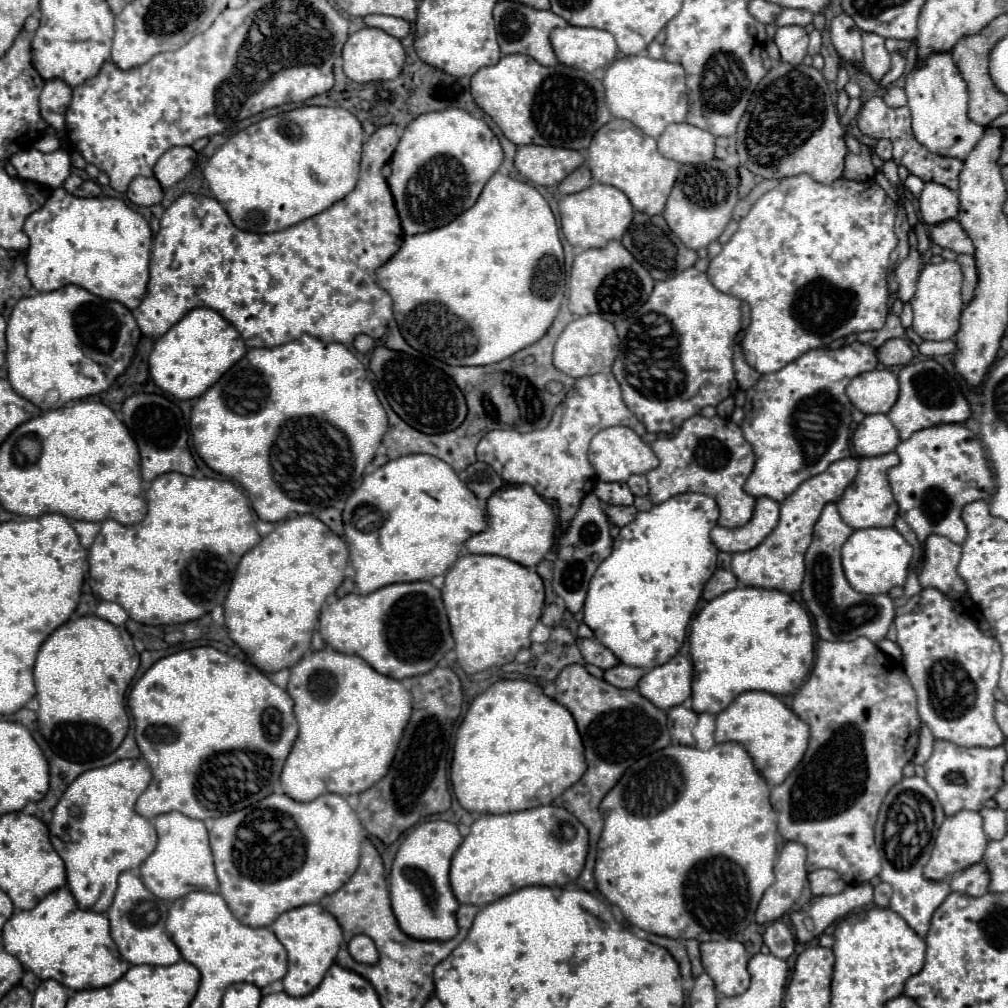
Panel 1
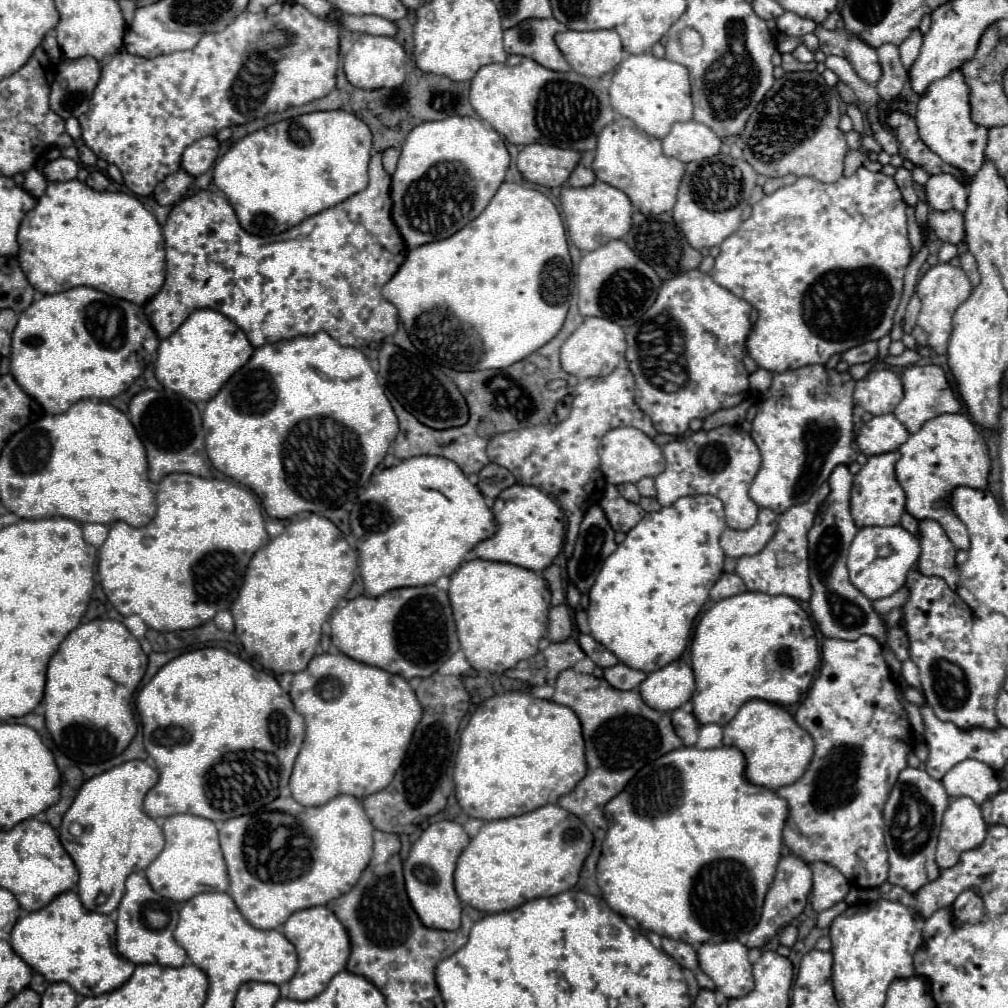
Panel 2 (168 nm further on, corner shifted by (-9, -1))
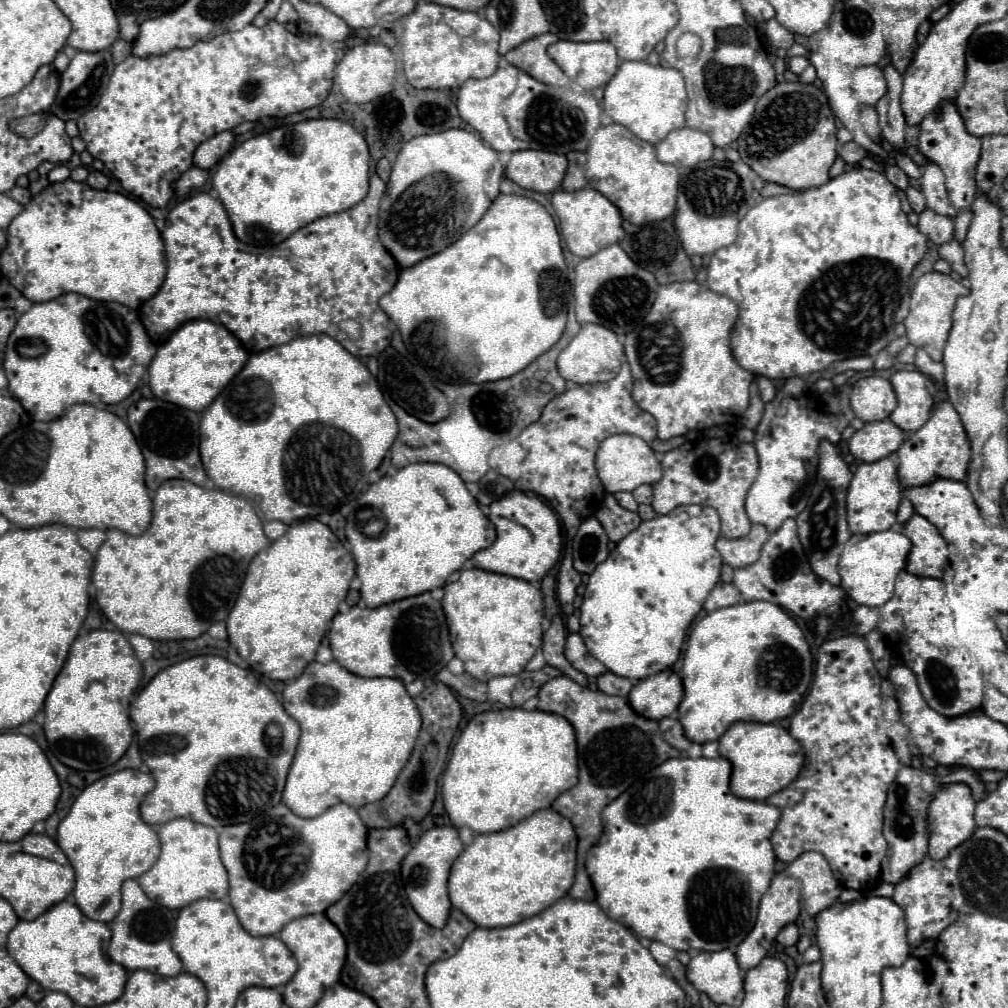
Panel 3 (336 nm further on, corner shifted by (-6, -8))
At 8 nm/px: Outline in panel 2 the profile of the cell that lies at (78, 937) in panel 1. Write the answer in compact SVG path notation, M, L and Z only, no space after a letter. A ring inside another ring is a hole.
M64 892L46 908L22 916L12 928L10 944L48 982L66 982L82 996L112 992L134 972L134 964L116 950L116 924L112 918L86 910L74 892Z

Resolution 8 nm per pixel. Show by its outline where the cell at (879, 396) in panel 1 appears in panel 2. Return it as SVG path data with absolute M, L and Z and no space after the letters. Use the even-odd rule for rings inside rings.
M872 370L856 382L854 404L870 414L890 414L900 400L902 382L892 370Z

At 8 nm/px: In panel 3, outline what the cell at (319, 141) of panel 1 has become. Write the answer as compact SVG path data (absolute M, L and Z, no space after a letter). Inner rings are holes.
M307 119L241 143L213 171L217 191L239 241L277 245L307 223L345 211L369 191L369 149L363 135L339 119Z

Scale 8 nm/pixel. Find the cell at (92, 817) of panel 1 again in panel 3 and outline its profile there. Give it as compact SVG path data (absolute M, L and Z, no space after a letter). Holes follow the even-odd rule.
M123 769L117 773L111 773L107 777L101 777L99 781L87 785L83 793L73 803L67 817L59 823L57 829L57 845L67 855L75 869L75 891L73 901L93 921L109 923L121 909L121 885L125 879L135 879L149 871L157 857L161 855L161 841L159 841L159 825L147 825L139 815L139 805L143 797L155 787L155 779L149 773L143 773L139 769Z

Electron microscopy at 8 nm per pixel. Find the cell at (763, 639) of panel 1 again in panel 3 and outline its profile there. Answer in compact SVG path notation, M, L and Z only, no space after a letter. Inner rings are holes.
M751 601L737 603L707 613L693 627L687 651L683 655L683 701L679 705L679 721L685 729L689 741L717 741L731 723L737 721L759 721L773 723L777 719L789 717L803 701L813 675L813 661L809 643L797 625L797 621L787 615L779 605L771 601Z

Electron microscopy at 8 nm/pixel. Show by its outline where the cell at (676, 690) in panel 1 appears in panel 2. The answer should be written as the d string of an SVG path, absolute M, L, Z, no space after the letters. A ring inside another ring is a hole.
M676 660L650 672L638 690L650 708L672 712L690 700L694 692L694 672L684 660Z

